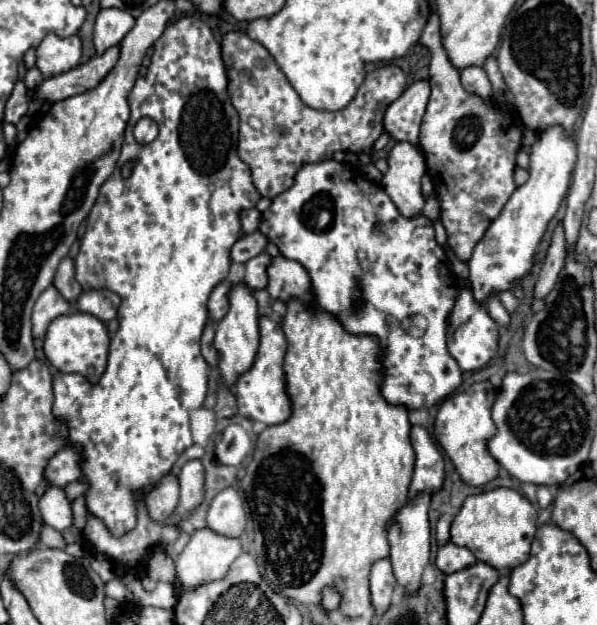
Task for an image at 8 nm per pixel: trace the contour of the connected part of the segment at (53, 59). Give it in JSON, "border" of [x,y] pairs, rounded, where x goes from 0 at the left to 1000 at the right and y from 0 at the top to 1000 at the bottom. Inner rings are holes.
{"border":[[[79,54],[75,64],[62,74],[62,109],[75,125],[85,125],[126,109],[136,99],[136,86],[139,70],[132,54],[116,61]]]}

